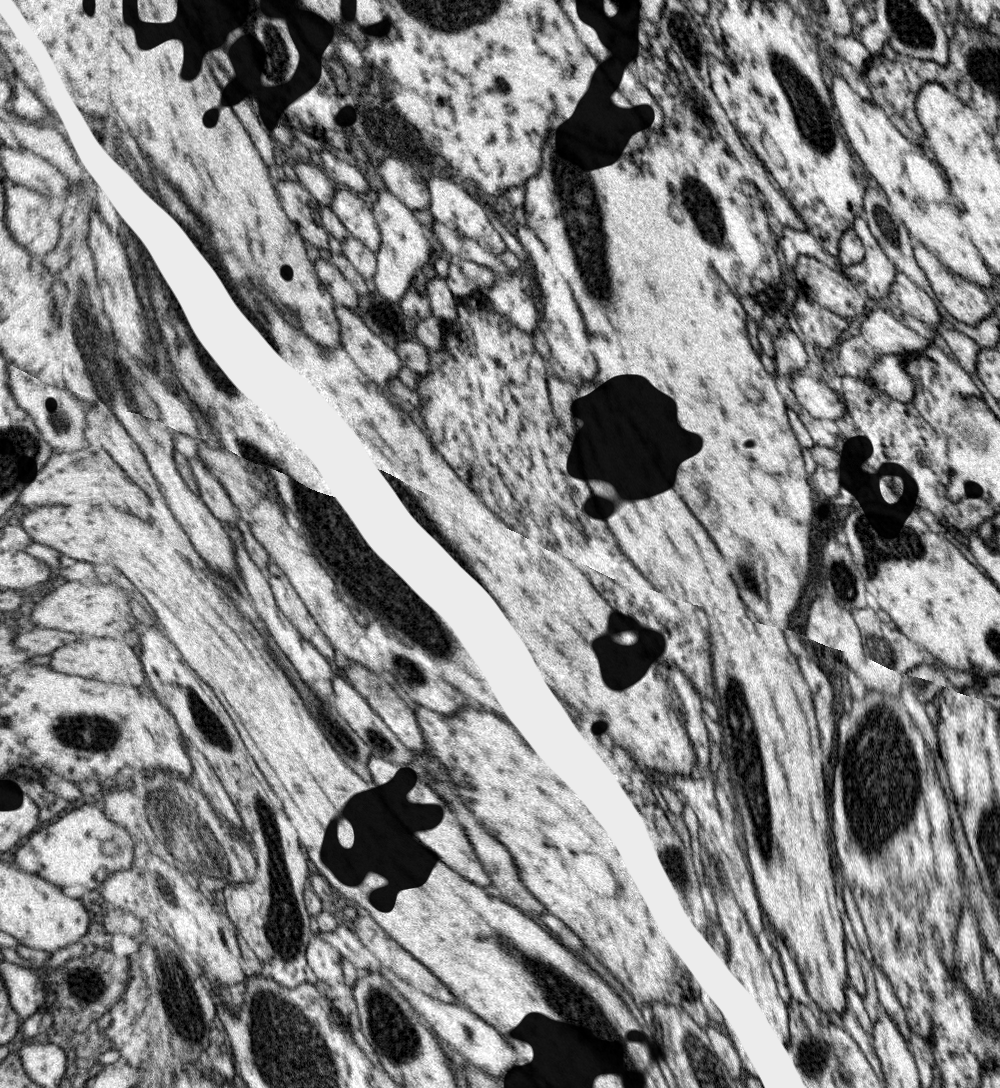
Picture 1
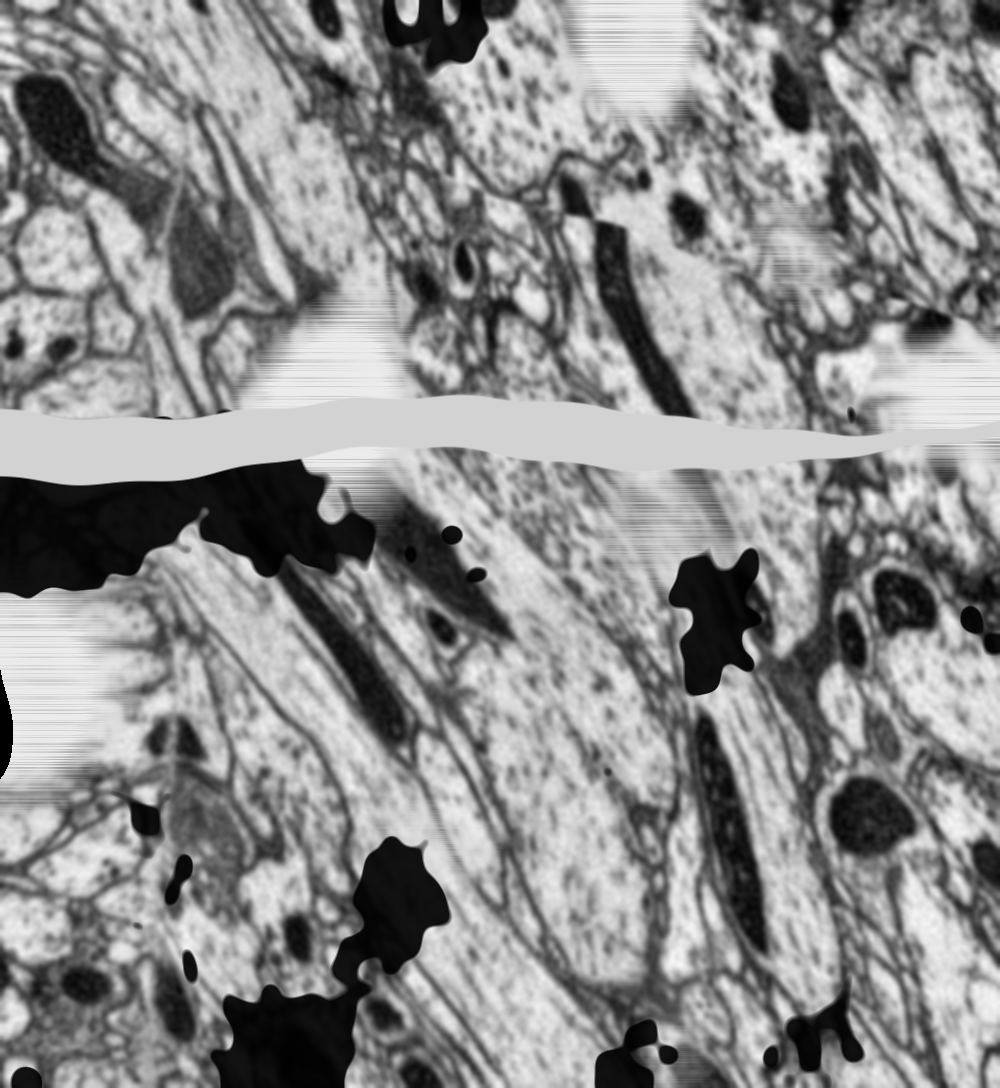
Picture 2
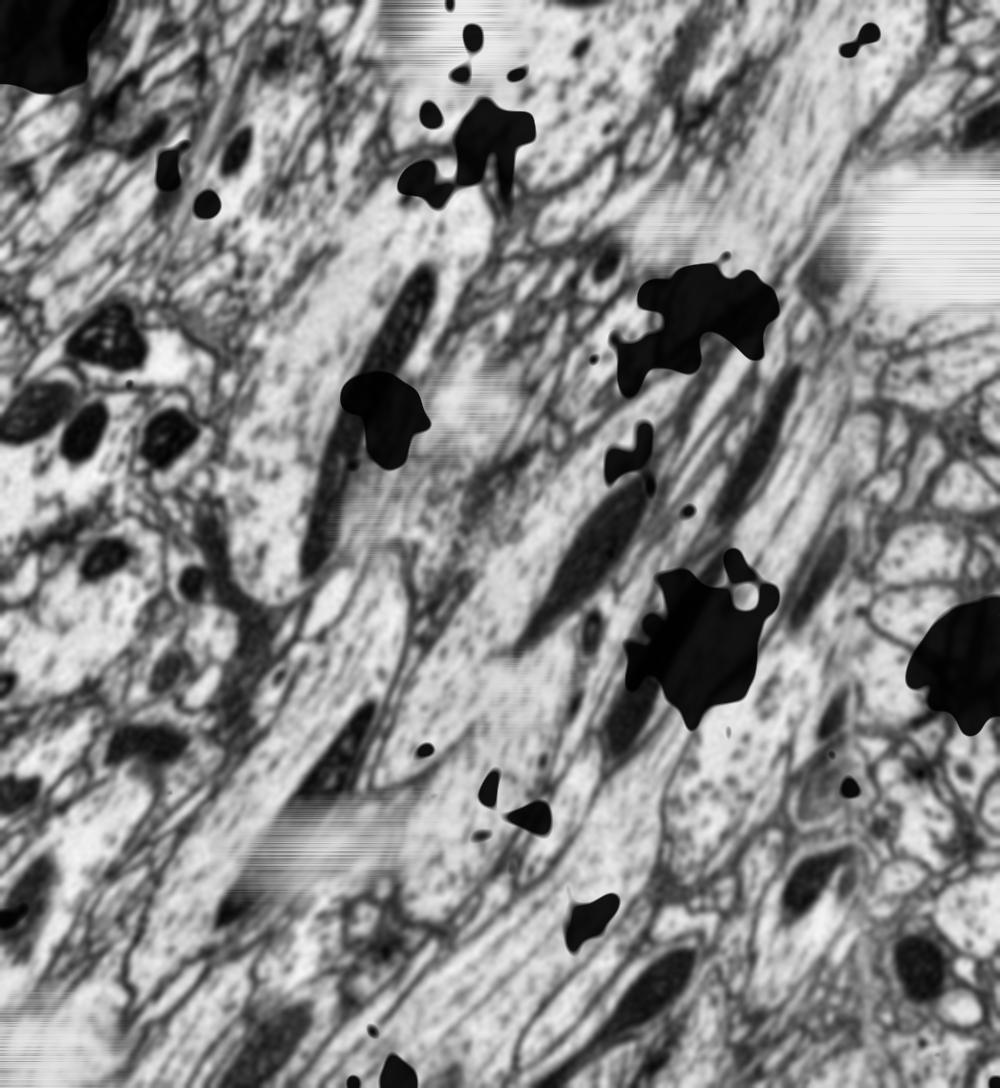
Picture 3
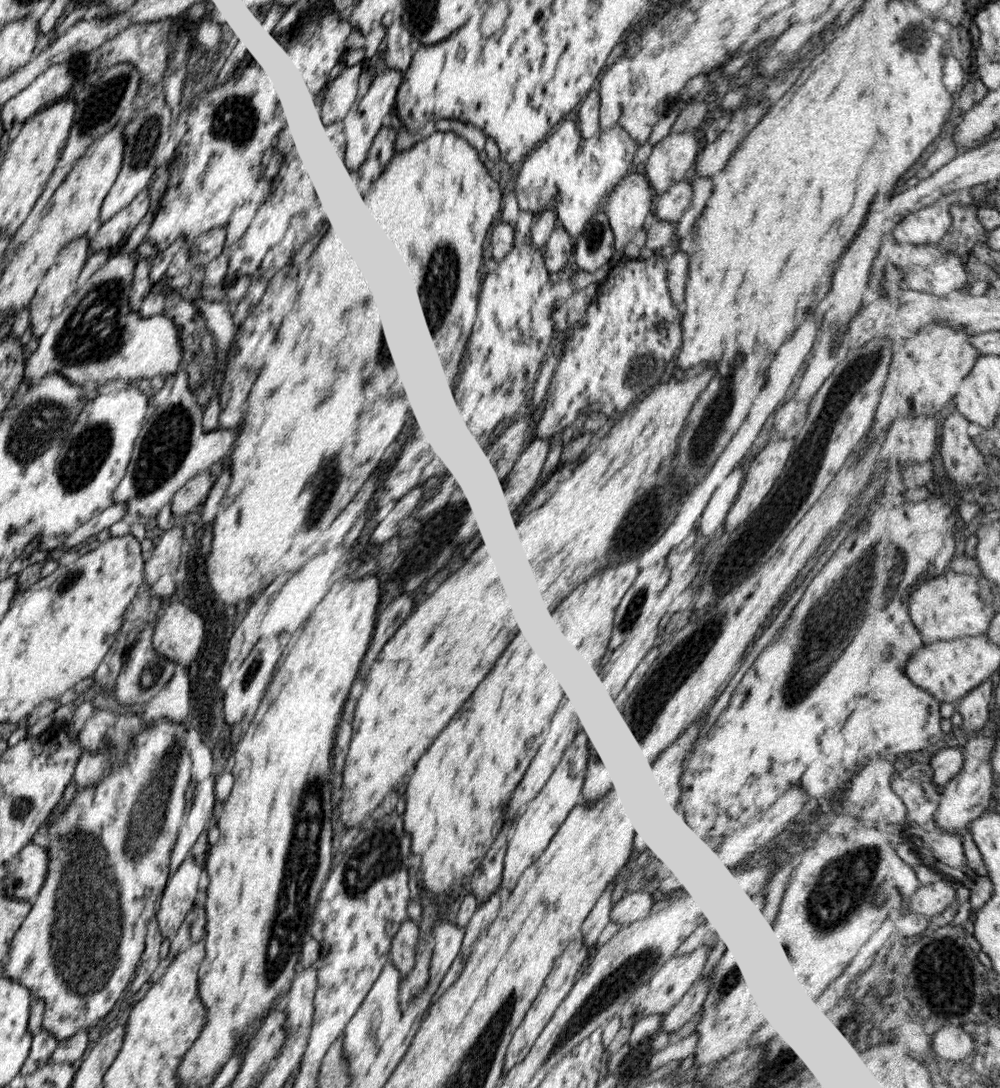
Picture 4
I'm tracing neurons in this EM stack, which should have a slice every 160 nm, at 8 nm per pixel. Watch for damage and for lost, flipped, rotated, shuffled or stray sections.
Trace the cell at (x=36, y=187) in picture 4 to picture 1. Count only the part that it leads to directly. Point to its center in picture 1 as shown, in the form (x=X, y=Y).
(x=979, y=174)

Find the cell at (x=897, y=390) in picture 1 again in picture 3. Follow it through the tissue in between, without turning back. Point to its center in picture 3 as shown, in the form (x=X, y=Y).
(x=118, y=356)

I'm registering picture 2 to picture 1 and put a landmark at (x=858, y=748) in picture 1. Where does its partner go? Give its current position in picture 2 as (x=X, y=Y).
(x=853, y=813)

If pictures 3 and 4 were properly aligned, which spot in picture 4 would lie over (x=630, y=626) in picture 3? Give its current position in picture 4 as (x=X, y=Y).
(x=663, y=610)

